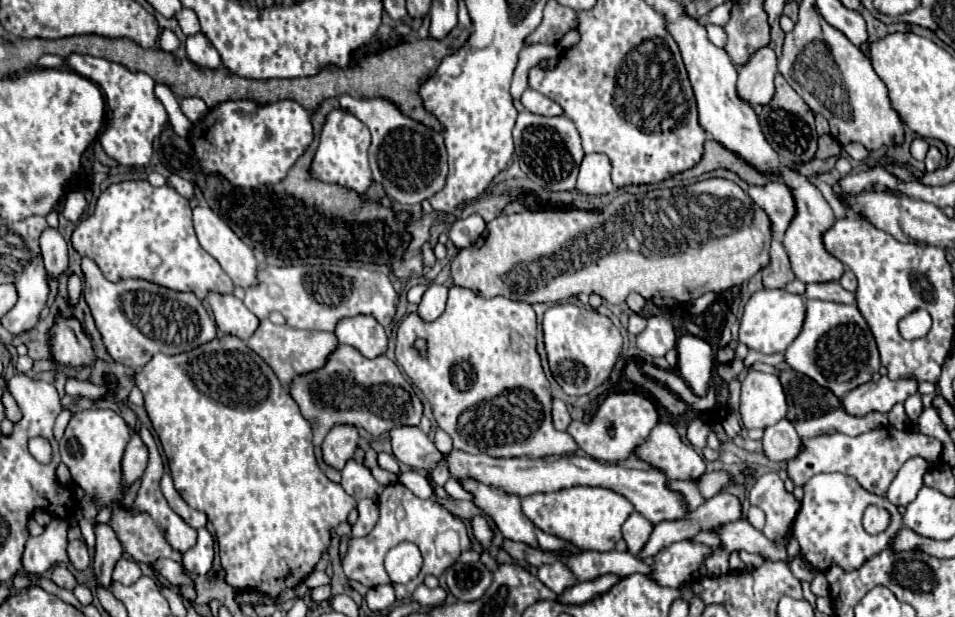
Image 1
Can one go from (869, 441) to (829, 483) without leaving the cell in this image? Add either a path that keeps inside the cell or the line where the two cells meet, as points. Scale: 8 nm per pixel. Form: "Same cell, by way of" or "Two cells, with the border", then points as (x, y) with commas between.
Two cells, with the border (803, 486), (816, 474), (842, 473), (855, 478), (869, 493), (877, 494), (878, 496), (886, 495)

